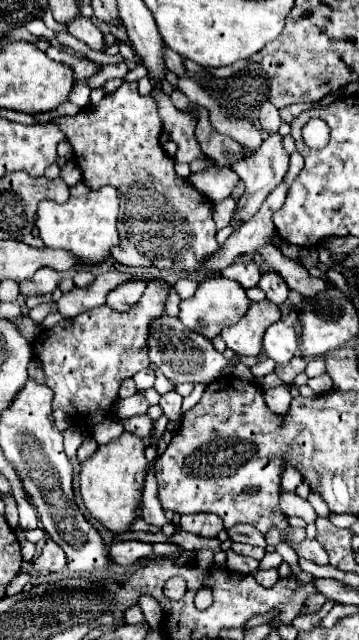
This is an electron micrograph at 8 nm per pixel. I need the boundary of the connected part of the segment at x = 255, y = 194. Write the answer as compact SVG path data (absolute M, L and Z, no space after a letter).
M270 132L264 138L264 142L260 144L260 148L250 158L244 158L244 160L238 160L238 162L230 164L230 168L246 184L246 192L242 194L242 198L236 204L236 208L240 212L240 220L248 220L248 216L252 216L252 212L258 212L258 208L264 202L264 198L268 196L268 192L272 192L272 188L276 184L280 184L280 180L284 180L284 176L288 172L288 166L290 166L290 154L284 150L282 136L278 132Z

